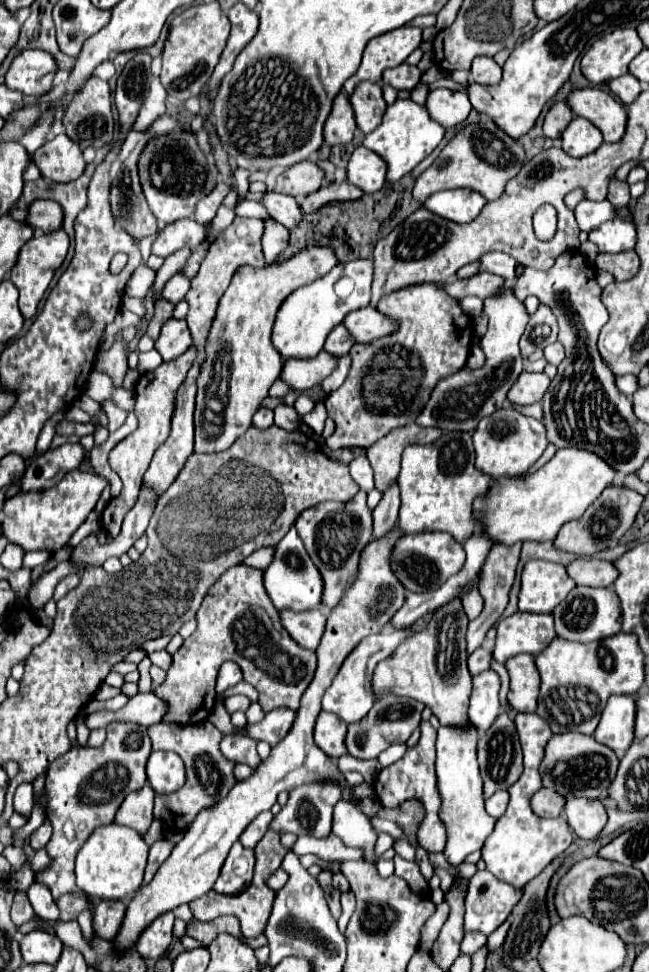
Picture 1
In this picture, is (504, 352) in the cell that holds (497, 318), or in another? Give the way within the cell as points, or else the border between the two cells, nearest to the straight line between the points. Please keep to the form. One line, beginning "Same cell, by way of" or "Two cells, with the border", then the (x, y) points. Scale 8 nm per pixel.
Same cell, by way of (502, 335)

